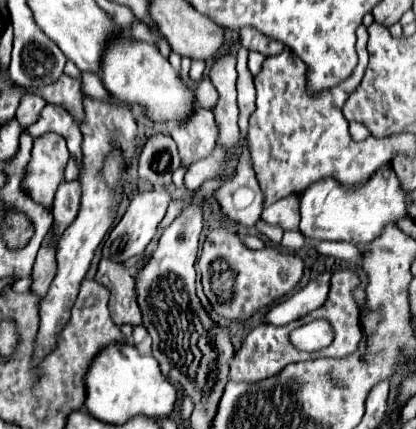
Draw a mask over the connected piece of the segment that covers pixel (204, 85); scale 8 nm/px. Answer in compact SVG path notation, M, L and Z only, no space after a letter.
M207 76L199 82L199 86L197 86L197 90L195 90L195 96L197 96L199 104L201 104L203 108L207 108L207 110L213 110L213 106L217 104L217 90L215 90L213 82L211 82Z

